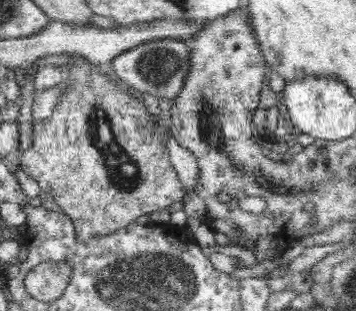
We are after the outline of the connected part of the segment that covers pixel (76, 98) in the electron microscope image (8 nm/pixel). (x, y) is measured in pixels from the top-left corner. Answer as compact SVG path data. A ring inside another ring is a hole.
M81 57L74 62L74 69L71 69L66 77L76 80L72 89L61 99L61 104L55 108L55 112L47 118L39 119L32 126L32 144L23 153L20 158L21 170L25 171L33 180L36 180L41 187L42 192L49 192L56 201L56 208L71 217L76 225L76 233L80 238L89 238L89 236L101 236L109 232L115 232L125 224L136 222L140 216L152 213L153 211L161 211L171 204L181 202L183 200L183 189L179 182L176 170L170 161L168 138L171 134L161 134L156 132L155 116L145 107L143 98L131 95L123 84L113 82L106 76L100 75L98 70L87 65Z

